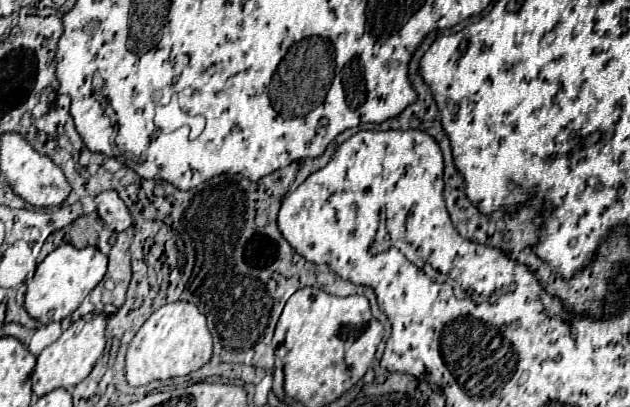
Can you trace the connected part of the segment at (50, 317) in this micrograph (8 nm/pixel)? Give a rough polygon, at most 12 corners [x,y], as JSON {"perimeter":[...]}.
{"perimeter":[[63,244],[35,270],[25,310],[71,316],[103,280],[107,256]]}

